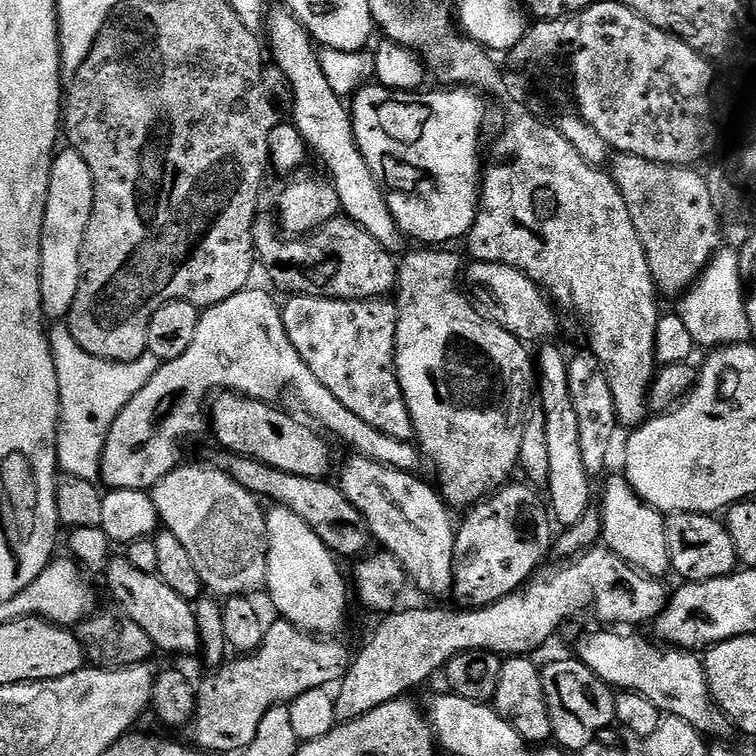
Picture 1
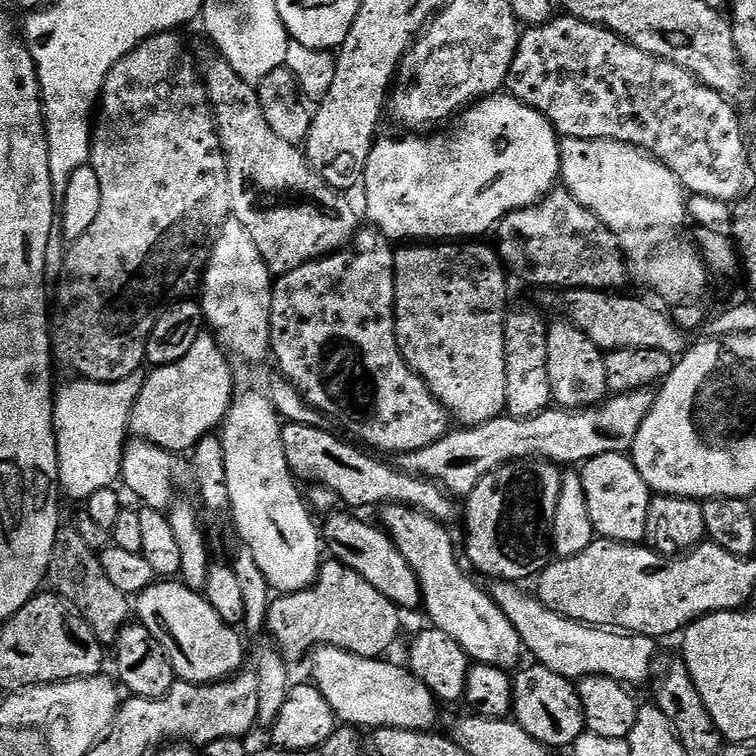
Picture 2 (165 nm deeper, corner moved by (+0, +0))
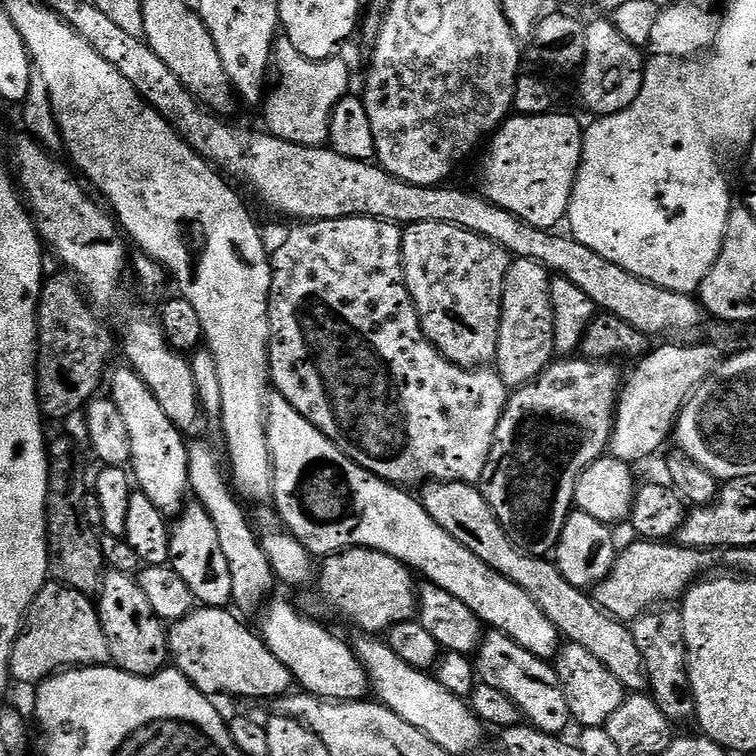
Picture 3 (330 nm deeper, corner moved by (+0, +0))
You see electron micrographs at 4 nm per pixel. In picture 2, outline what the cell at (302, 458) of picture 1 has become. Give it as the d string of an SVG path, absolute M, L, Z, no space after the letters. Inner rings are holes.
M290 422L283 429L283 450L286 453L287 464L291 468L292 475L296 477L297 481L312 480L308 482L330 489L341 505L352 510L360 510L356 508L372 508L375 504L377 506L405 504L420 512L425 512L428 516L433 516L445 526L451 525L450 522L455 516L457 519L457 501L435 480L412 476L409 472L402 472L399 467L393 465L391 468L384 461L387 459L377 458L371 451L365 450L347 439L339 440L334 433L327 432L324 426Z

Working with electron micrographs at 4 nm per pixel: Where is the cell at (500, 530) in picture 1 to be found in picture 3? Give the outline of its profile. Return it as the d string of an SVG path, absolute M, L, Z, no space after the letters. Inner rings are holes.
M560 358L549 364L548 369L536 380L531 380L526 386L515 389L509 395L508 404L504 407L502 418L498 422L498 430L494 430L494 446L490 450L490 458L486 462L486 470L479 482L479 490L486 498L490 510L498 518L498 522L506 530L508 537L517 548L521 548L527 556L543 556L555 553L556 543L560 541L560 535L568 516L573 512L576 499L574 498L574 486L578 486L578 478L582 478L582 470L586 470L595 460L608 452L608 443L612 437L612 424L616 421L616 401L620 398L622 387L622 372L615 363L606 360L586 360L583 358Z

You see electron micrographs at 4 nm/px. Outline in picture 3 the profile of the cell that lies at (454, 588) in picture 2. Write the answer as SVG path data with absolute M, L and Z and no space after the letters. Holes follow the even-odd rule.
M492 630L479 641L474 653L474 671L479 683L502 690L502 694L514 702L521 717L531 727L549 732L551 736L560 736L570 725L572 715L566 706L566 694L555 667L549 661L530 654L530 650L518 646L518 642L506 634Z

